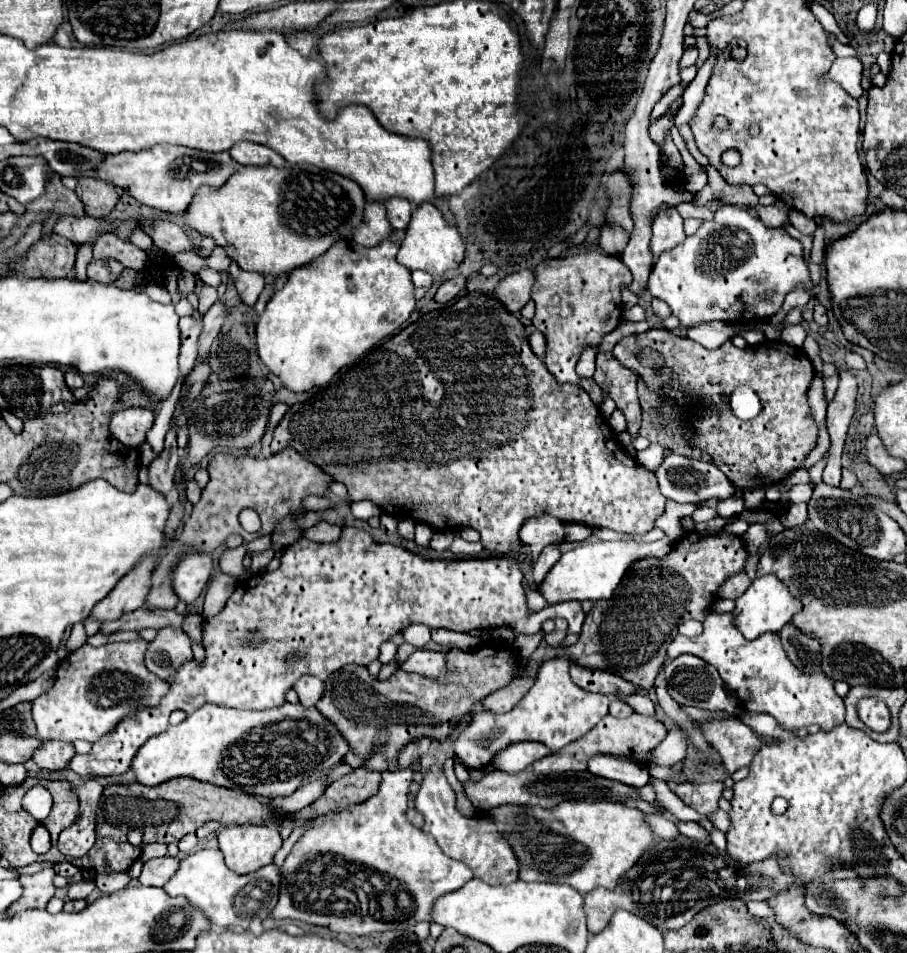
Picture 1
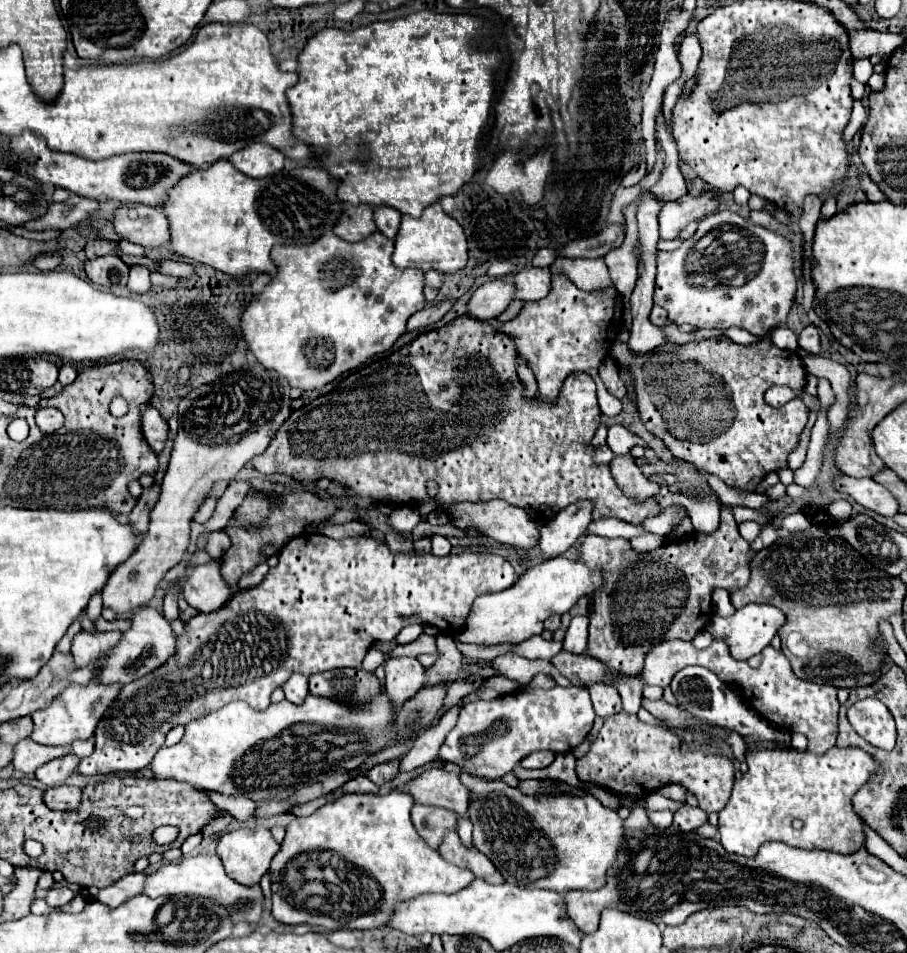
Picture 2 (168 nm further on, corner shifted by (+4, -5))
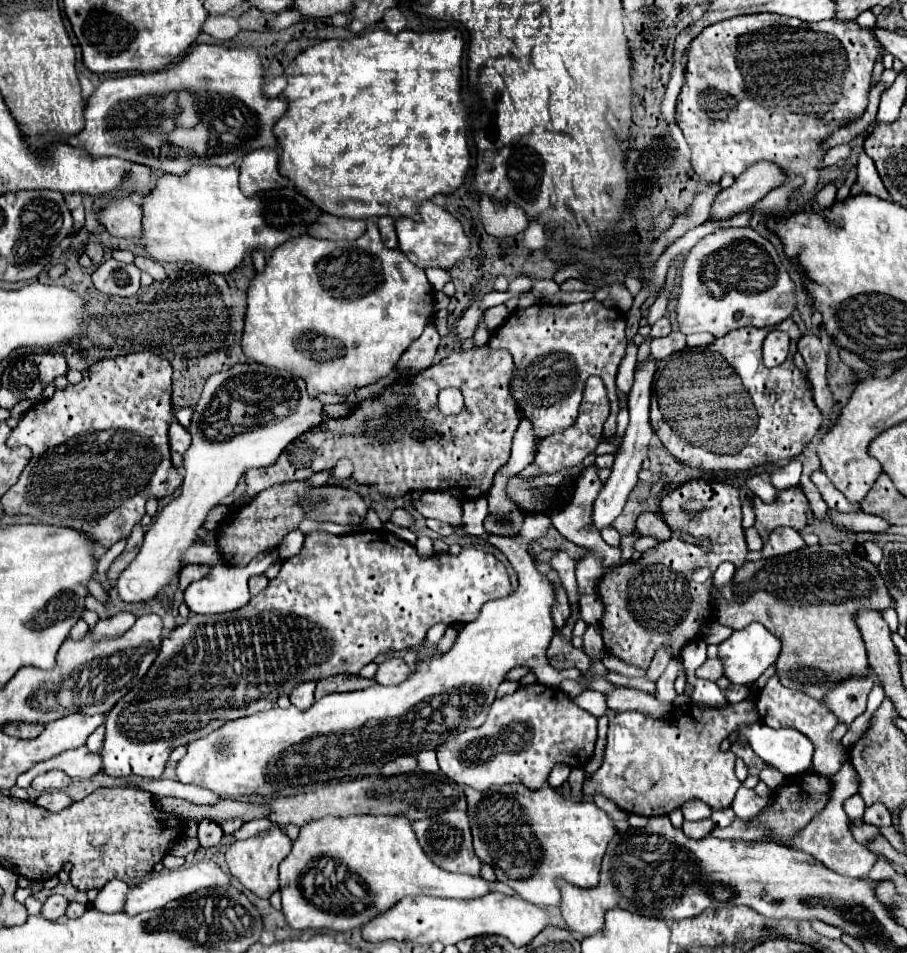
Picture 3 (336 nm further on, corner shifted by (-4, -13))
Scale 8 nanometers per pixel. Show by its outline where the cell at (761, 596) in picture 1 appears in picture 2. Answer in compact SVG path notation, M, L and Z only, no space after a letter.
M748 604L740 610L736 610L734 616L730 618L712 618L712 622L706 626L706 630L718 638L718 640L724 640L730 648L730 654L732 658L736 660L748 660L750 656L754 654L760 654L768 644L770 640L776 636L778 628L784 624L784 612L774 608L774 606L768 606L768 604Z

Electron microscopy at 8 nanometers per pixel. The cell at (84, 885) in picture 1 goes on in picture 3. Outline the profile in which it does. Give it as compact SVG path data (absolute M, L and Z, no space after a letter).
M52 894L52 896L48 896L48 900L42 906L42 916L48 918L48 920L56 920L56 918L66 914L68 904L70 902L62 894Z

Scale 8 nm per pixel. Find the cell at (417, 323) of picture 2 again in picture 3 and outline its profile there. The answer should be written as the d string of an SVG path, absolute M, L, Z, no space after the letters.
M428 324L424 328L422 336L418 340L414 340L412 346L402 354L402 358L398 362L398 368L408 368L410 366L412 372L424 370L426 366L432 364L432 358L436 354L438 342L440 342L440 334L438 334L436 326Z

